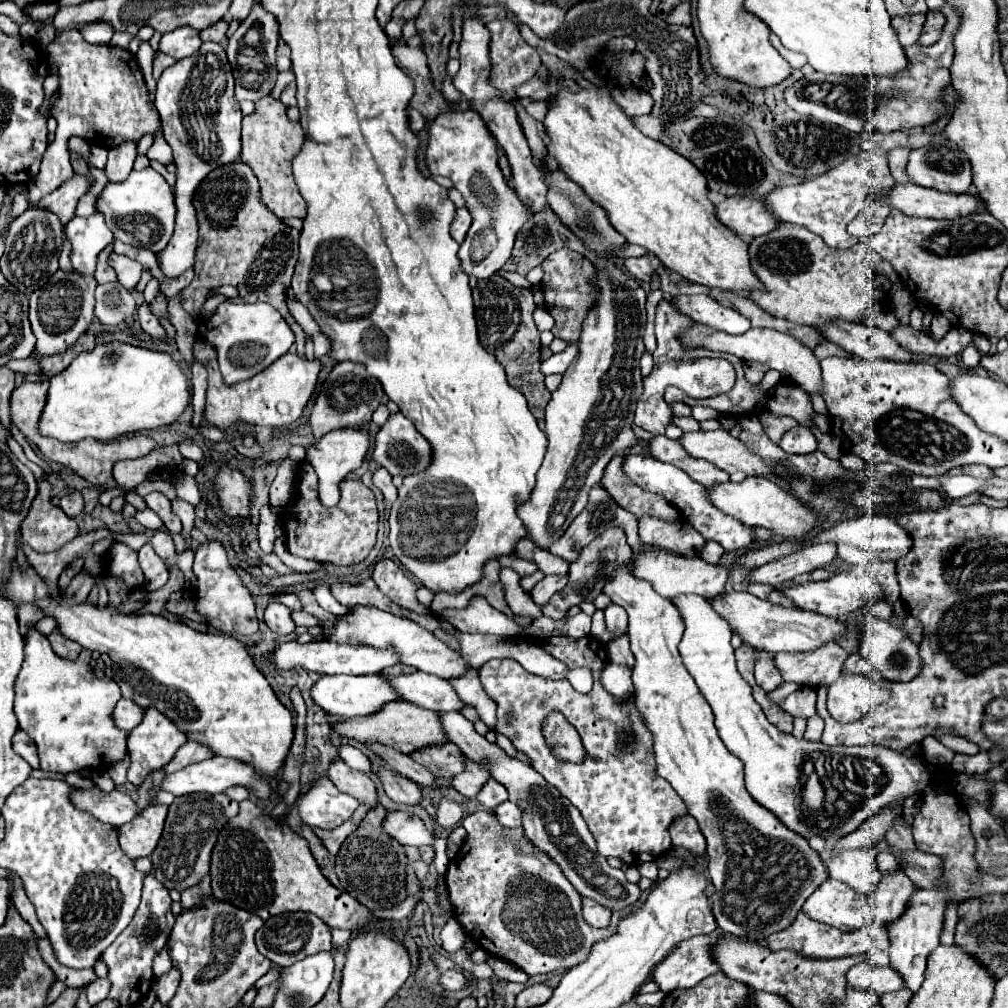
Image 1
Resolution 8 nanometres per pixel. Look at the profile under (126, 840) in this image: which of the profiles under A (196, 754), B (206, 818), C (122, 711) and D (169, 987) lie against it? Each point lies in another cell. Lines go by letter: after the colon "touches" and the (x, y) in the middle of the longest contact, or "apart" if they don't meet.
A: apart
B: touches (161, 832)
C: apart
D: apart

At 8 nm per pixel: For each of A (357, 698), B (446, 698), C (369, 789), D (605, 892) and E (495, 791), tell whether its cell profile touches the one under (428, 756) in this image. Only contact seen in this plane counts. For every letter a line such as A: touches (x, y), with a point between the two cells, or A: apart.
A: apart
B: apart
C: apart
D: touches (458, 748)
E: apart

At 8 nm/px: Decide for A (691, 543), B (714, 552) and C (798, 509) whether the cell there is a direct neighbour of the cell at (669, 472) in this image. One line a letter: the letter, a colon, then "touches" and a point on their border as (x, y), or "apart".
A: touches (696, 530)
B: touches (717, 542)
C: touches (721, 510)

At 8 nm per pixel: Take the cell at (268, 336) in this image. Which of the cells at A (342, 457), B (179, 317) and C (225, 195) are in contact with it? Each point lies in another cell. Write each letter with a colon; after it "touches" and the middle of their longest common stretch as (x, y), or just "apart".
A: apart
B: touches (197, 327)
C: touches (280, 316)

